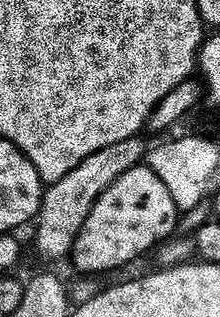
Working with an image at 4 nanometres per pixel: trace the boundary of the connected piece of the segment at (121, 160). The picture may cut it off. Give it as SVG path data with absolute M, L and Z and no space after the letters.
M140 134L134 135L119 144L110 145L106 149L100 149L65 175L60 181L49 184L43 192L41 209L35 222L36 247L39 253L46 259L66 258L73 252L80 229L88 219L95 201L106 192L126 172L132 168L141 166L147 159L148 153L153 154L156 143L151 136Z

